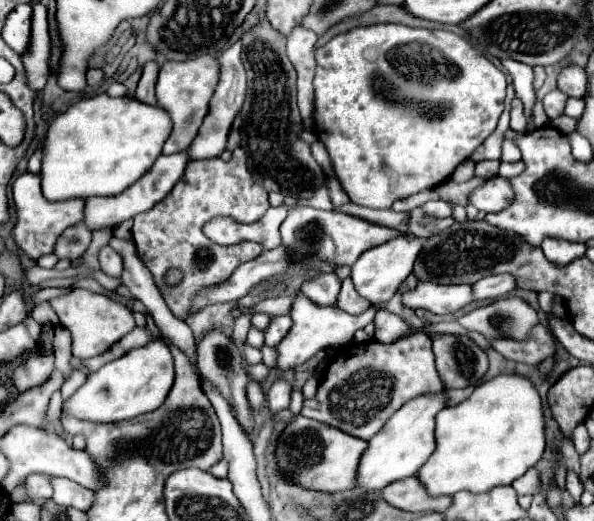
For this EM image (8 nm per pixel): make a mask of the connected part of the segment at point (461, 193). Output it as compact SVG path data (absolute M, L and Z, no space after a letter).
M472 178L472 180L464 182L464 184L456 184L454 180L446 180L444 184L438 186L438 194L446 202L454 202L454 204L466 206L468 204L468 196L472 194L472 190L476 190L482 184L484 184L482 178Z

